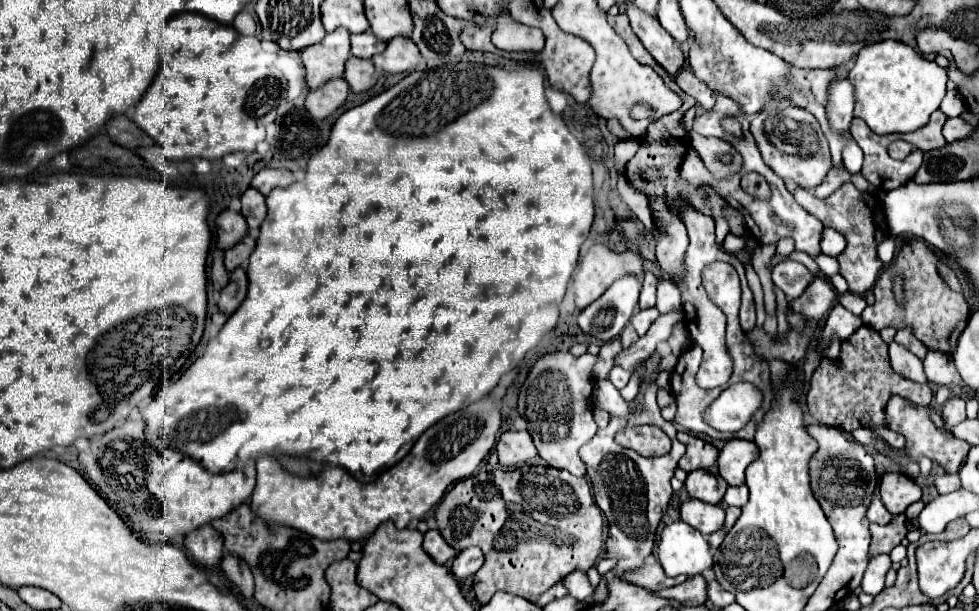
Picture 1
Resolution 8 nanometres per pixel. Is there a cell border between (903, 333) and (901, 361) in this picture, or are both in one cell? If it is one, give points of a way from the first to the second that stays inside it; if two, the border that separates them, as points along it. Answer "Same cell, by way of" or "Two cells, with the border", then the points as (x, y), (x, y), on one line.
Two cells, with the border (894, 341), (905, 346), (910, 352), (913, 352), (921, 359)

